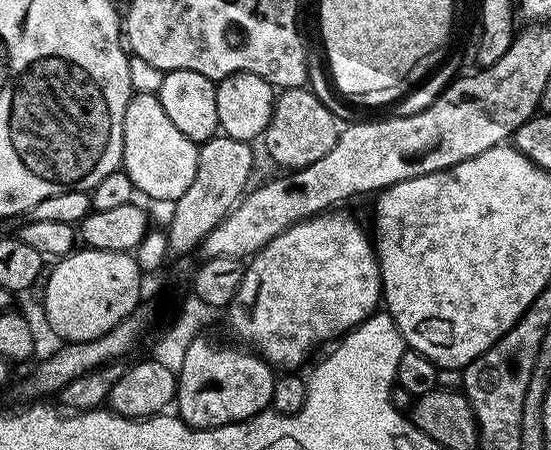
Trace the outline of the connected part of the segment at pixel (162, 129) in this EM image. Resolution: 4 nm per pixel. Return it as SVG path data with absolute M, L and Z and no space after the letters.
M133 94L124 118L124 161L122 170L134 181L137 192L141 196L149 195L152 199L161 199L165 205L171 204L194 181L194 173L198 173L199 146L192 143L182 133L178 133L174 121L166 117L166 109L162 109L159 94Z

